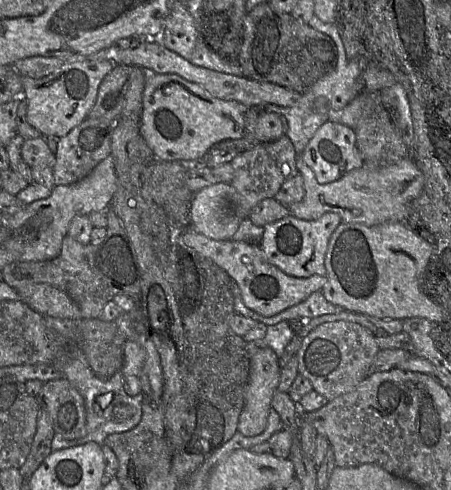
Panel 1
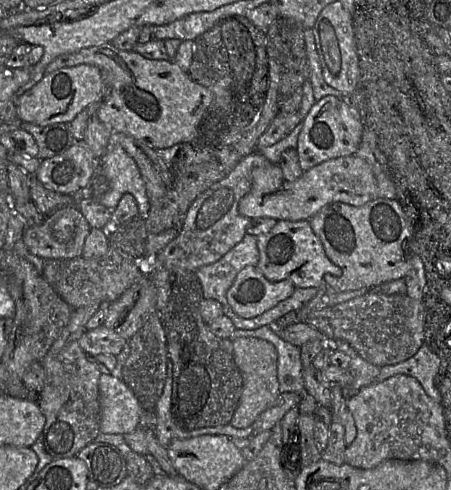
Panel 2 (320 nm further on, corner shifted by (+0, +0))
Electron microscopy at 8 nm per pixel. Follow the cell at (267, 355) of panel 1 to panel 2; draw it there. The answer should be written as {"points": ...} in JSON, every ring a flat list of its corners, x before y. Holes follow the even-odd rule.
{"points":[[240,337,232,343,234,361,243,378,243,390,231,425,236,428,247,428,256,422,280,394,277,378,278,353,271,342,256,337]]}

